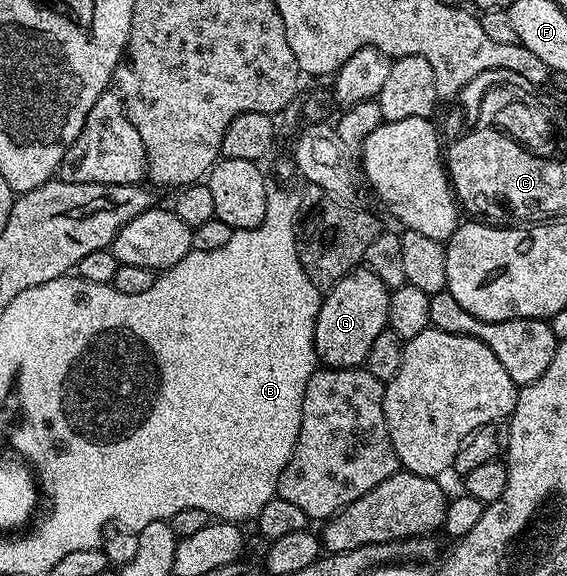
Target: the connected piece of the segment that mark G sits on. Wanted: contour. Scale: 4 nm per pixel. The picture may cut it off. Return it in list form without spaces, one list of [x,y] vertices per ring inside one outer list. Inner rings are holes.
[[[357,266],[323,293],[314,326],[316,359],[326,368],[358,368],[363,365],[374,338],[388,327],[390,290],[366,266]]]

